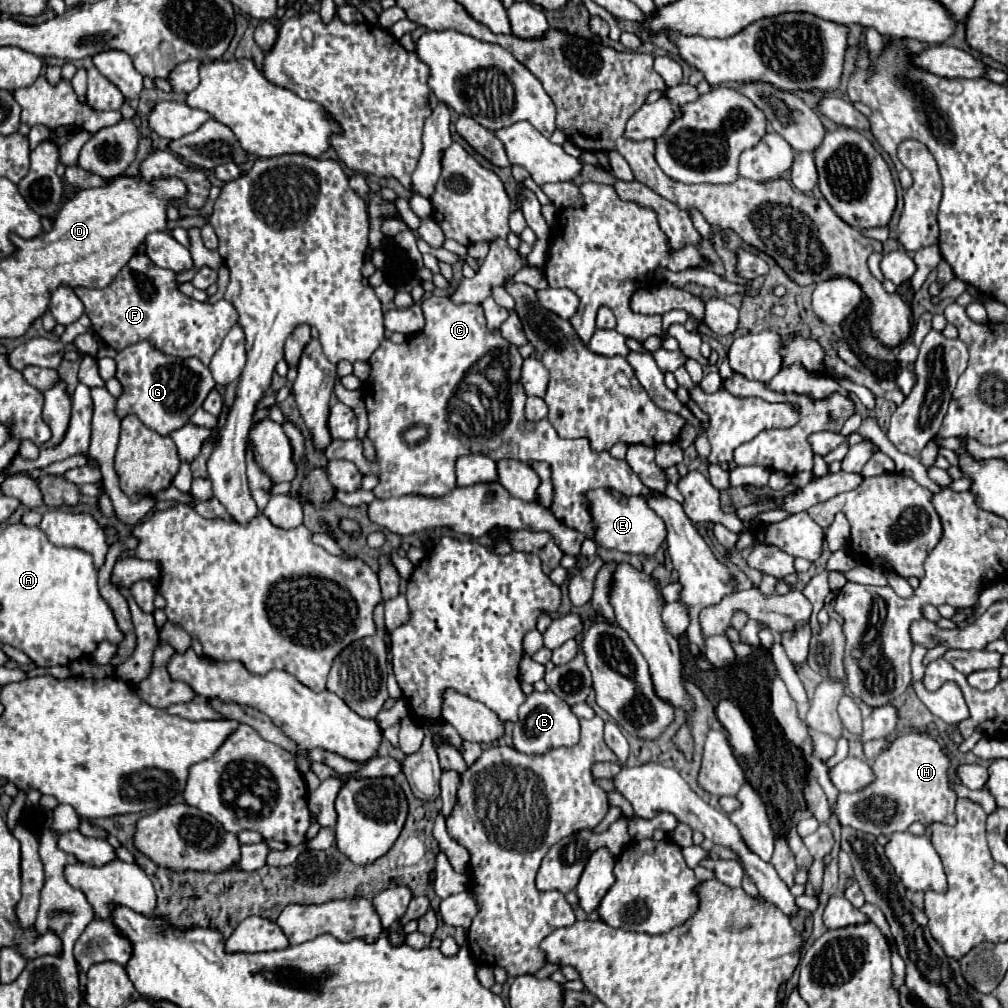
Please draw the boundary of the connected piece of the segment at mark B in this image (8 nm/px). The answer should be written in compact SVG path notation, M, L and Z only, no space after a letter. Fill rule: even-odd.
M551 690L533 692L519 708L519 720L513 726L513 744L523 754L543 754L559 746L575 746L579 742L579 718L571 712L569 704L555 696Z

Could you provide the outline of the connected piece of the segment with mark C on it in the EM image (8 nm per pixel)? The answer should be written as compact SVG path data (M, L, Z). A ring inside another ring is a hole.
M431 296L421 302L421 308L423 308L423 314L427 316L427 326L419 334L415 334L413 338L409 338L403 344L393 344L391 340L383 340L381 346L369 358L371 374L363 386L363 400L365 400L367 416L369 416L369 438L371 438L371 442L375 446L375 454L377 454L375 462L369 462L363 456L363 444L359 440L333 440L331 446L325 450L325 456L329 460L335 460L335 458L351 460L363 474L377 474L379 484L373 490L377 498L391 498L391 496L405 496L405 494L419 494L419 496L431 496L431 498L445 496L447 492L451 492L457 486L455 462L459 456L463 456L467 452L481 452L481 454L491 456L493 460L513 458L513 460L521 460L525 464L529 464L529 460L531 462L545 460L551 466L551 482L553 482L553 502L549 506L551 514L555 518L563 520L563 524L567 524L569 528L583 532L591 540L595 538L597 526L591 518L589 502L585 498L585 494L589 490L613 488L627 498L629 496L655 496L655 492L651 488L647 488L639 480L639 476L635 476L635 472L631 470L631 466L625 460L617 460L609 452L593 452L589 446L589 440L585 440L585 438L577 438L577 440L561 438L549 420L527 422L525 392L519 382L523 358L517 352L515 344L509 344L507 340L503 340L499 330L487 328L481 306L477 306L477 304L457 306L449 298ZM501 346L505 346L505 382L507 382L507 374L509 374L511 384L509 386L505 384L505 390L501 390L501 396L493 396L493 408L487 408L487 416L479 416L479 414L475 414L475 410L471 410L469 404L465 404L463 400L457 398L459 384L463 382L465 374L469 372L469 368L473 364L477 364L485 354L489 354L491 350L501 348ZM413 426L427 428L427 436L421 442L417 442L415 446L409 446L405 442L403 434Z

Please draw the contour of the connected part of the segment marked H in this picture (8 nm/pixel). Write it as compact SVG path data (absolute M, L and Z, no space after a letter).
M917 732L901 734L875 758L875 782L857 794L841 792L833 812L843 826L851 826L873 836L905 832L913 822L921 822L923 826L933 822L955 824L957 794L951 788L953 778L949 778L949 768L951 758L935 738Z

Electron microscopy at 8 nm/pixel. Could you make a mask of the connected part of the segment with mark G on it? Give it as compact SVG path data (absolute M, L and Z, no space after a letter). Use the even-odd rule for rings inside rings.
M149 342L127 346L115 356L115 362L115 378L123 388L123 394L115 402L115 414L119 418L135 414L147 428L159 432L161 436L169 436L173 430L189 424L193 412L201 408L207 394L215 388L209 368L197 358L169 356Z

